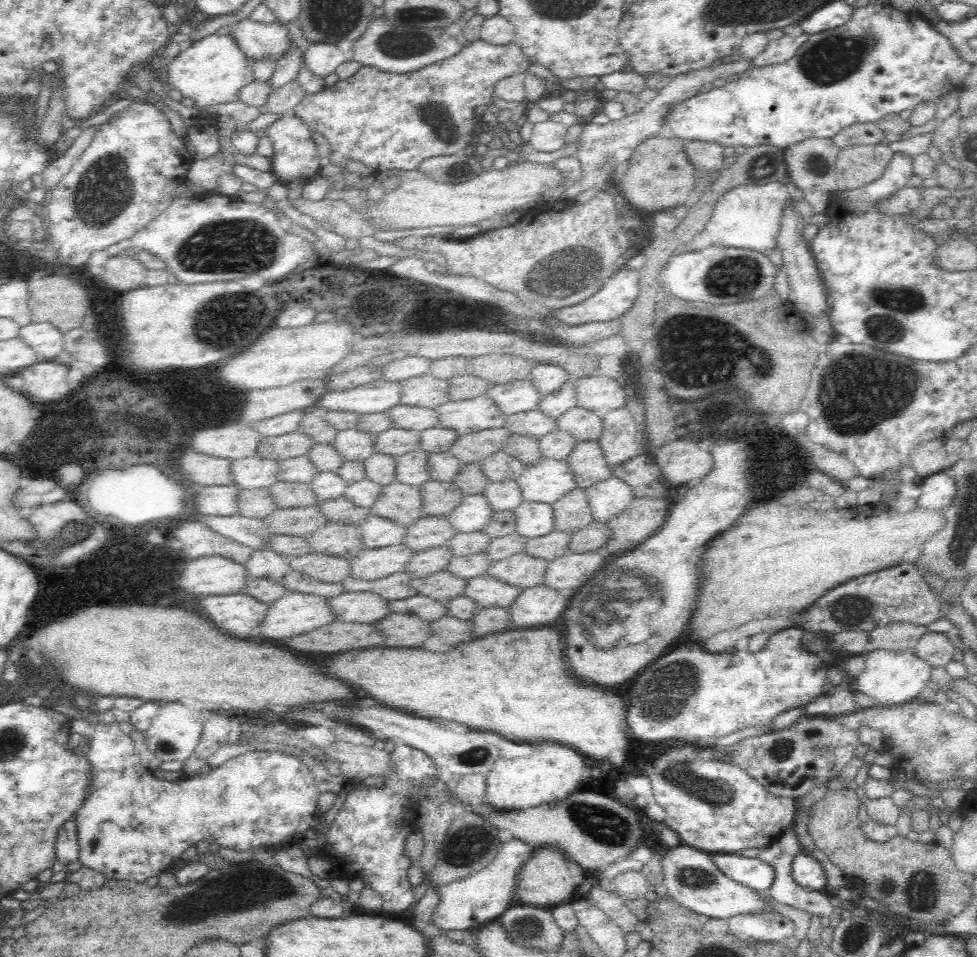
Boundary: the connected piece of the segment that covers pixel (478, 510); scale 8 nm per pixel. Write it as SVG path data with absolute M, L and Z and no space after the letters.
M471 494L463 495L458 506L447 516L455 533L467 533L482 530L492 513L484 495Z

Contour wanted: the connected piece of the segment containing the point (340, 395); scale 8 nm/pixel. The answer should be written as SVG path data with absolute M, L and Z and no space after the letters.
M376 380L366 386L342 390L342 392L326 392L316 406L326 410L340 410L353 414L388 413L392 406L400 404L400 384Z

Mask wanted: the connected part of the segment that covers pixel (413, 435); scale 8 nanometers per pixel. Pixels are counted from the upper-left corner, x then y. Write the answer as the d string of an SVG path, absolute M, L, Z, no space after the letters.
M388 428L374 437L372 452L386 456L402 456L419 448L419 434L412 430Z

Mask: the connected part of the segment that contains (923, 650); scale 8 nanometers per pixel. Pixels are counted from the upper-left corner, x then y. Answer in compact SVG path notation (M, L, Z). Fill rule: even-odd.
M926 633L916 642L914 655L931 667L946 667L954 658L955 648L944 633Z

